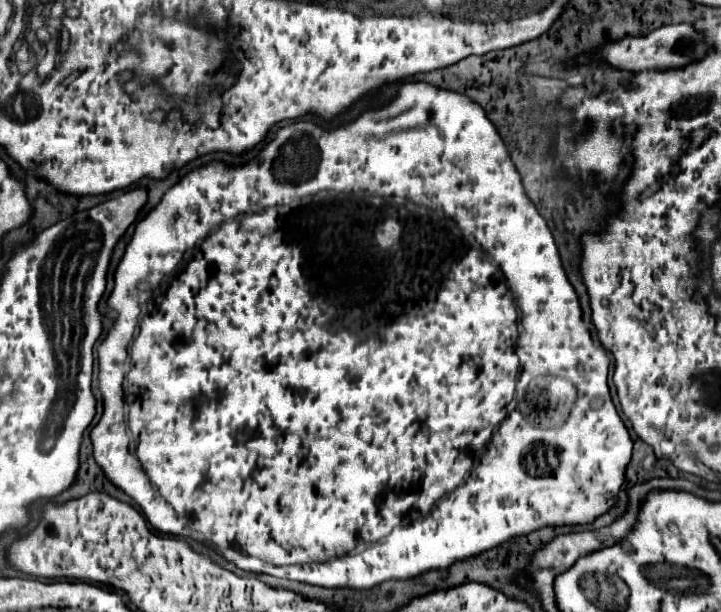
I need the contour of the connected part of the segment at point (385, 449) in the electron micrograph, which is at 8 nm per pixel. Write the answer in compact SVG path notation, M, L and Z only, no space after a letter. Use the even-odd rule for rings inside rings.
M415 82L415 84L403 84L403 86L401 86L401 88L399 88L399 94L397 94L397 98L395 98L395 100L393 100L393 102L391 102L391 104L387 104L387 106L383 106L383 108L379 108L379 110L373 110L373 112L365 112L365 114L361 114L361 116L359 116L359 118L357 118L357 120L355 120L355 122L351 122L351 124L347 124L347 126L339 126L339 128L335 128L335 130L325 130L325 128L319 128L319 126L315 126L315 122L303 122L303 120L297 120L297 122L291 122L291 124L287 124L287 126L283 126L283 128L281 128L281 130L279 130L279 132L277 132L277 136L275 136L275 138L273 138L273 140L271 140L271 142L269 142L269 144L267 144L267 146L265 146L265 148L263 148L263 150L261 150L261 152L259 152L259 156L257 156L257 160L255 160L255 162L249 162L249 164L247 164L247 166L237 166L237 168L223 168L223 164L221 164L221 162L213 162L213 164L209 164L209 166L205 166L205 168L199 168L199 170L193 170L193 172L189 172L189 174L187 174L187 176L185 176L185 178L183 178L183 180L181 180L181 182L179 182L179 184L175 184L175 186L173 186L173 188L171 188L171 190L167 190L167 192L165 192L165 196L163 196L163 198L161 198L161 202L159 202L159 204L157 204L157 206L155 206L155 208L153 208L153 210L151 210L151 212L149 212L149 214L147 214L147 216L145 216L145 218L141 218L141 220L139 220L139 222L137 222L137 226L135 226L135 234L133 234L133 238L131 238L131 242L129 242L129 246L127 246L127 254L125 254L125 256L123 256L123 258L121 258L121 262L119 262L119 266L117 266L117 270L115 270L115 288L113 288L113 292L111 292L111 296L109 296L109 306L111 306L111 308L113 308L113 310L115 310L115 324L113 324L113 328L111 328L111 332L109 332L109 334L107 334L107 338L105 338L105 342L103 342L103 344L101 344L101 346L99 346L99 390L101 390L101 396L103 396L103 400L105 400L105 402L103 402L103 406L105 406L105 410L103 410L103 416L101 416L101 420L99 420L99 424L97 424L97 426L95 426L95 428L93 428L93 430L91 430L91 432L93 432L93 434L91 434L91 442L93 442L93 456L95 456L95 460L97 460L97 464L99 464L99 466L101 466L101 468L103 468L103 472L105 472L105 476L107 476L107 478L109 478L109 480L111 480L111 482L113 482L113 484L115 484L115 486L119 486L119 488L121 488L121 490L123 490L123 492L125 492L125 494L129 494L129 496L131 496L131 498L133 498L133 500L135 500L135 502L137 502L137 504L139 504L139 508L141 508L141 510L143 510L143 514L145 514L145 516L147 516L147 520L149 520L149 524L151 524L151 526L153 526L153 528L155 528L155 530L159 530L159 532L165 532L165 534L173 534L173 536L183 536L183 538L193 538L193 540L201 540L201 542L207 542L207 544L213 544L213 546L217 546L217 550L219 550L219 552L221 552L221 554L223 554L223 556L225 556L225 558L227 558L227 560L229 560L229 562L233 562L233 564L235 564L235 566L237 566L237 568L241 568L241 570L247 570L247 572L255 572L255 574L269 574L269 576L275 576L275 578L287 578L287 580L299 580L299 582L307 582L307 584L317 584L317 586L323 586L323 588L373 588L373 586L377 586L377 584L381 584L381 582L385 582L385 580L405 580L405 578L413 578L413 576L419 576L419 574L423 574L423 572L427 572L427 570L431 570L431 568L449 568L449 566L451 566L451 564L453 564L453 562L457 562L457 560L465 560L465 558L471 558L471 556L477 556L477 554L481 554L481 552L485 552L485 550L491 550L491 548L495 548L495 546L499 546L499 544L503 544L503 542L507 542L507 540L511 540L511 538L517 538L517 536L523 536L523 534L529 534L529 532L533 532L533 530L539 530L539 528L543 528L543 526L561 526L561 524L563 524L563 526L565 526L565 524L567 524L567 526L575 526L575 524L591 524L591 522L593 522L593 520L595 520L595 518L597 518L597 516L601 516L601 514L605 514L605 512L607 512L607 510L609 510L609 508L611 508L611 506L613 506L613 504L615 504L615 502L617 502L617 492L619 492L619 488L621 488L621 486L623 486L623 480L625 480L625 468L627 468L627 464L629 464L629 460L631 460L631 450L633 450L633 442L631 442L631 438L629 438L629 432L627 432L627 428L625 428L625 424L623 424L623 420L621 420L621 416L619 416L619 412L617 412L617 408L615 408L615 404L613 404L613 400L611 400L611 394L609 394L609 386L607 386L607 370L609 370L609 358L607 358L607 352L605 352L605 348L603 348L603 346L599 346L599 344L595 344L595 342L593 342L593 338L591 338L591 332L589 332L589 328L587 328L587 324L581 324L581 322L583 322L583 312L571 312L571 310L575 310L575 304L577 304L577 306L579 306L579 298L577 298L577 294L575 294L575 290L573 290L573 286L571 286L571 284L569 284L569 280L567 280L567 274L565 274L565 270L563 270L563 266L561 266L561 258L559 258L559 252L557 252L557 246L555 246L555 242L553 242L553 236L551 236L551 232L549 232L549 228L547 228L547 224L545 224L545 220L543 220L543 218L541 218L541 214L539 214L539 212L537 212L537 210L535 210L535 206L533 206L533 202L531 202L531 200L529 200L529 198L527 198L527 196L525 196L525 192L523 192L523 184L521 184L521 176L519 176L519 174L517 174L517 170L515 170L515 164L513 164L513 162L511 162L511 158L509 158L509 152L507 152L507 148L505 148L505 144L503 144L503 140L501 140L501 138L499 138L499 134L497 134L497 130L495 130L495 126L493 126L493 124L491 124L491 122L489 122L489 120L487 120L487 116L485 116L485 112L483 112L483 108L481 108L481 106L479 106L479 104L475 104L475 102L471 102L471 100L469 100L469 98L467 98L467 96L463 96L463 94L457 94L457 92L449 92L449 90L439 90L439 88L435 88L435 86L431 86L431 84L423 84L423 82ZM403 114L409 114L409 118L407 118L407 120L405 120L405 118L401 118L401 116L403 116ZM470 232L471 232L471 234L473 234L473 238L475 238L475 240L477 240L477 242L479 242L479 244L481 244L481 248L483 248L483 250L485 250L485 252L487 252L487 254L491 254L491 256L493 256L493 260L495 260L495 262L497 262L497 264L501 264L501 270L503 270L503 274L505 274L505 280L507 280L507 282L505 282L505 280L499 280L499 278L497 278L497 266L493 266L493 264L491 264L491 262L489 262L489 260L487 260L487 254L483 254L483 250L481 250L481 248L479 248L479 244L477 244L477 242L475 242L475 240L468 240L468 234L470 234ZM359 260L367 260L367 268L365 268L365 266L363 266L363 268L361 268L361 264L359 264ZM515 303L516 303L516 304L517 304L517 306L518 306L518 308L519 308L519 311L520 311L520 320L519 320L519 322L520 322L520 325L521 325L521 327L520 327L520 332L519 332L519 344L517 344L517 356L519 356L519 364L521 364L521 372L519 372L519 378L537 378L537 376L559 376L559 378L565 378L565 380L571 380L571 382L573 382L573 386L575 386L575 384L581 384L581 390L577 390L577 400L575 400L575 404L573 404L573 410L571 410L571 414L569 414L569 418L567 418L567 422L565 422L565 424L563 424L563 426L559 426L559 428L549 428L549 430L547 430L547 432L543 432L543 428L537 428L537 426L533 426L533 424L528 424L528 423L527 423L527 420L525 420L525 416L523 416L523 414L521 414L521 410L519 410L519 408L515 408L515 412L511 412L511 414L509 414L509 416L507 416L507 404L509 404L509 402L511 402L511 398L513 398L513 392L515 392L515 380L513 380L513 378L515 378L515 368L517 368L517 362L515 362L515 320L517 320L517 318L519 318L519 312L517 312L517 306L515 306ZM131 340L133 340L133 346L131 346L131 362L129 362L129 370L127 370L127 356L129 356L129 352L127 352L127 350L129 350L129 344L131 344ZM579 352L587 352L587 356L585 356L585 358L579 358Z

